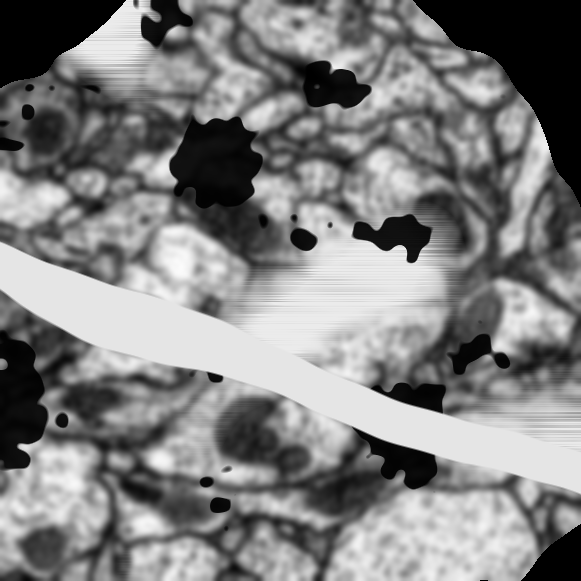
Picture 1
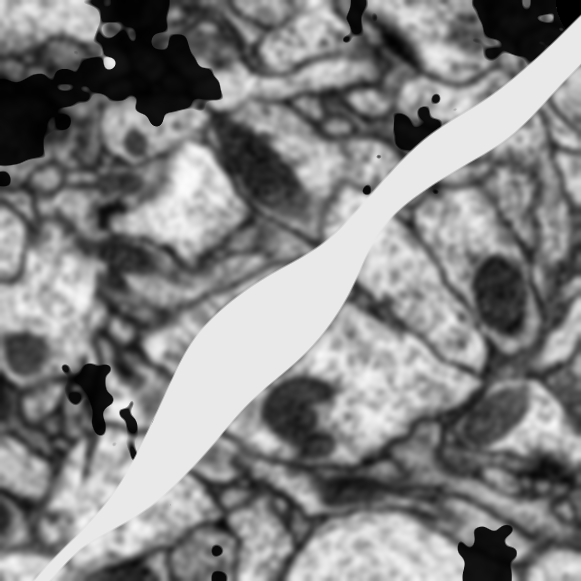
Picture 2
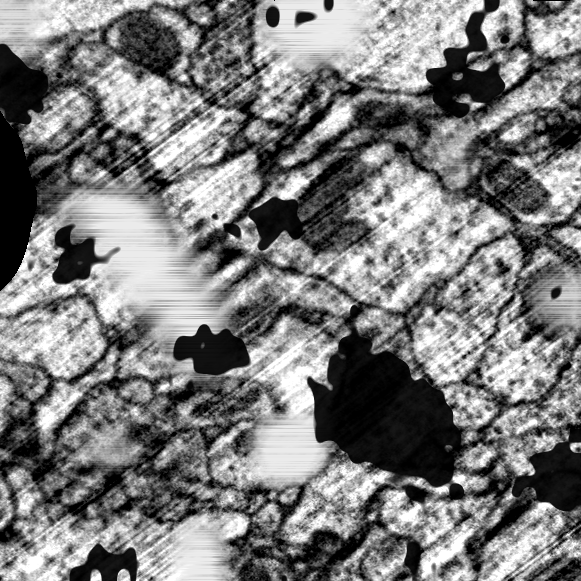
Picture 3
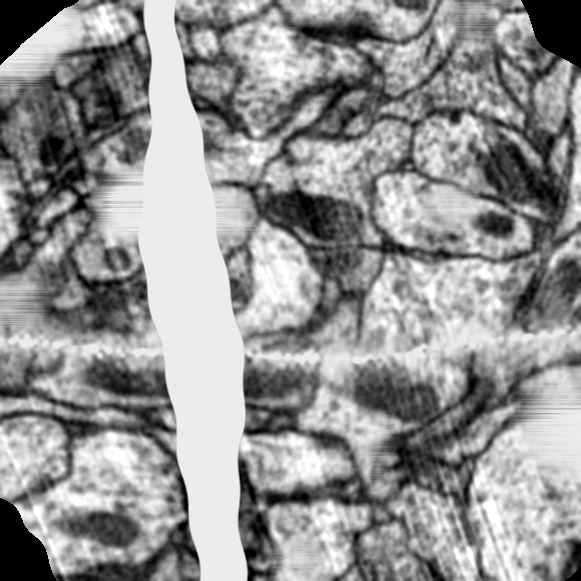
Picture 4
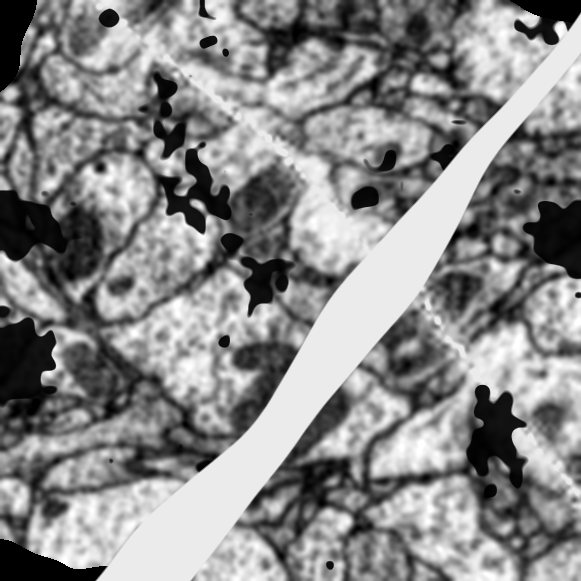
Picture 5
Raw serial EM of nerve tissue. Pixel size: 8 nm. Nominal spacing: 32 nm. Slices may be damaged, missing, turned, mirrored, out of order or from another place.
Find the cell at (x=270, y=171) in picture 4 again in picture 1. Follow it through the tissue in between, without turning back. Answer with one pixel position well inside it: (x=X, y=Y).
(x=250, y=205)

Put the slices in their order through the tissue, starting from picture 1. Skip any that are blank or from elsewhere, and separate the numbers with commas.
1, 2, 3, 5, 4

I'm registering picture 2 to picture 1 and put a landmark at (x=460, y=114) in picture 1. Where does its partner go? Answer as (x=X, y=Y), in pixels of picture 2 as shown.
(x=556, y=198)

